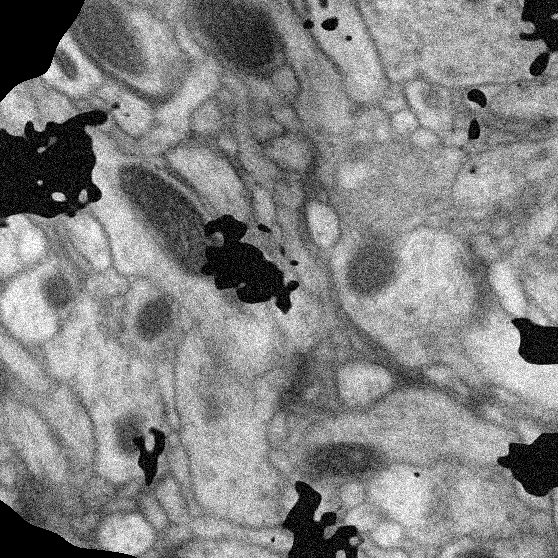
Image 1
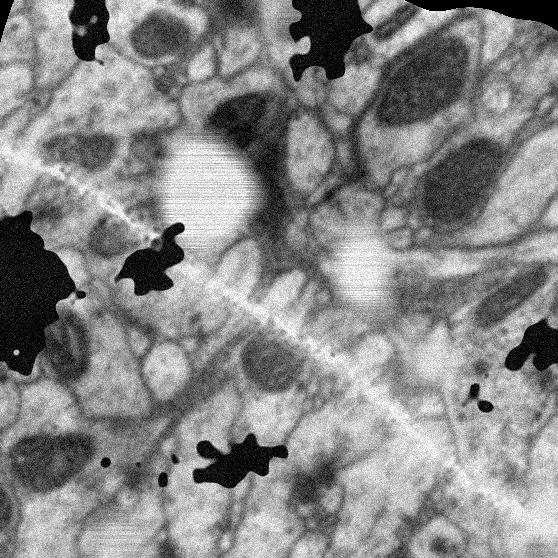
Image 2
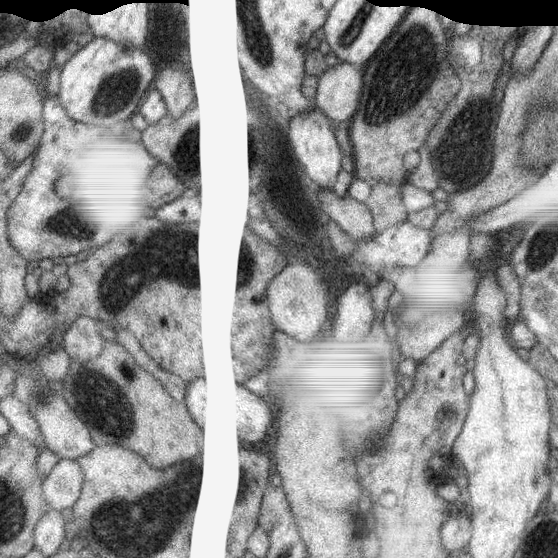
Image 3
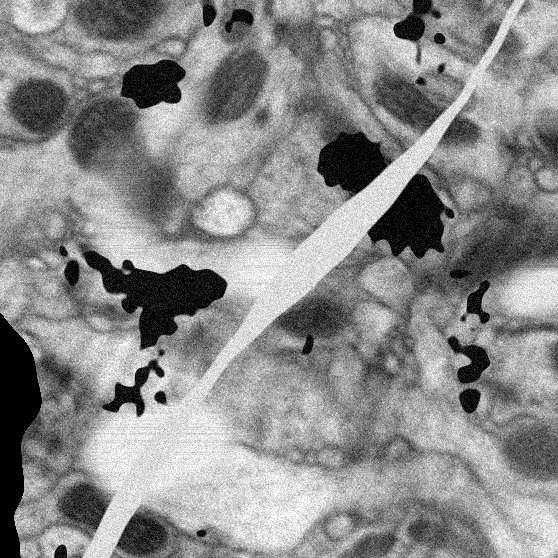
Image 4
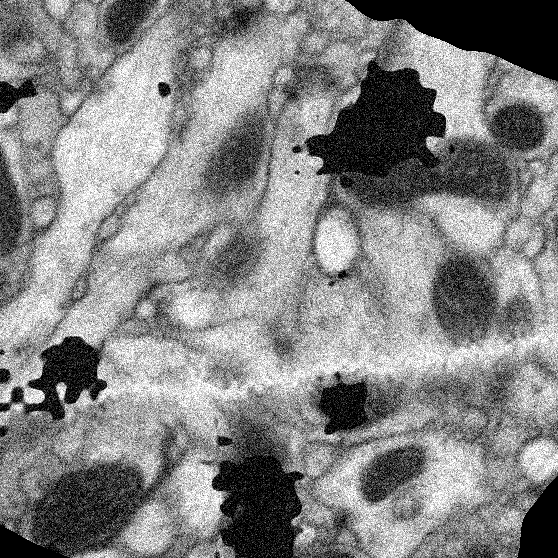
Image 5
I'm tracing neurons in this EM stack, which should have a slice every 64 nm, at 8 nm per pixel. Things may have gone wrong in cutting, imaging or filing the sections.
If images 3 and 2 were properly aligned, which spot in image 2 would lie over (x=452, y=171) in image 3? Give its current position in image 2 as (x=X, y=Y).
(x=440, y=202)

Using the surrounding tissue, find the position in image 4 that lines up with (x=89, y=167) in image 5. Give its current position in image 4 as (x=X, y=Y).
(x=288, y=512)

